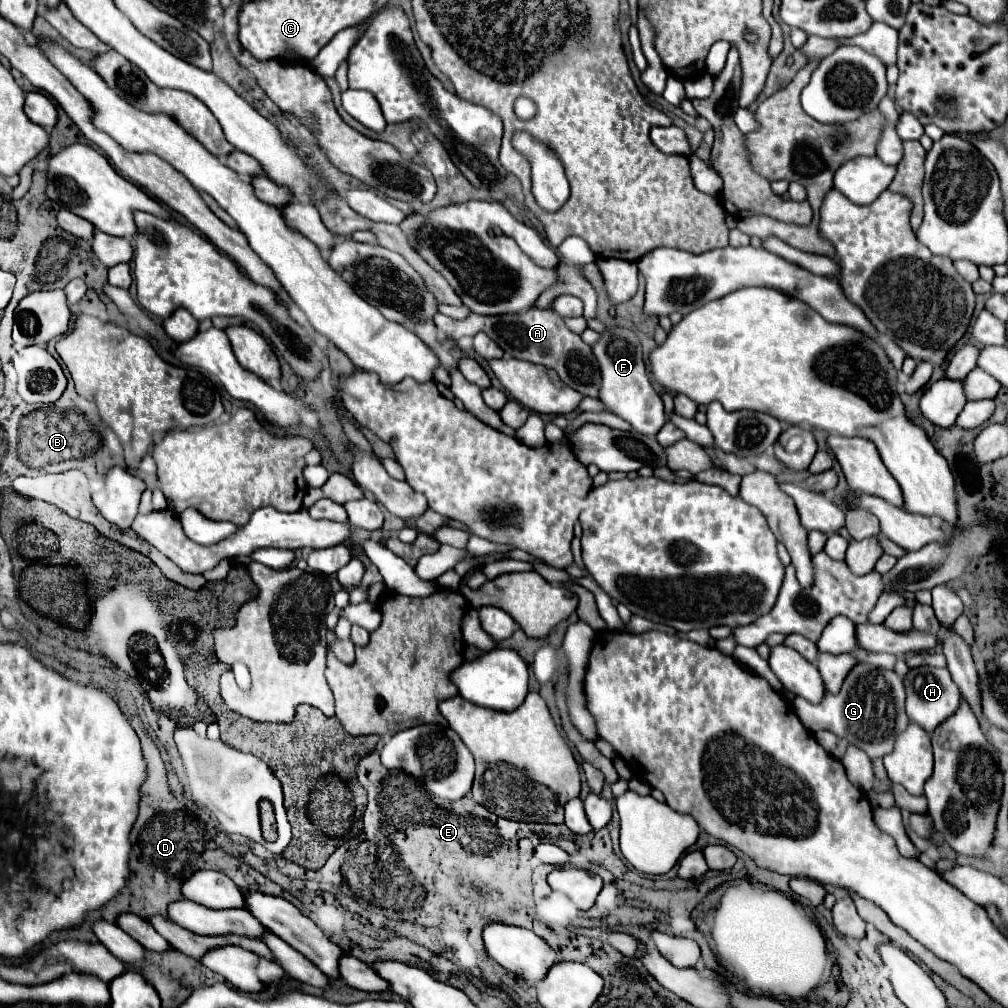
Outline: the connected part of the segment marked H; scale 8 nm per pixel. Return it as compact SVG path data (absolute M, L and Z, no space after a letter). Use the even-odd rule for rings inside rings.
M920 666L908 670L904 676L904 688L906 688L906 714L912 722L922 726L928 734L934 732L934 728L946 720L946 716L954 714L960 704L960 692L954 684L950 672L946 668L932 668L932 666Z

